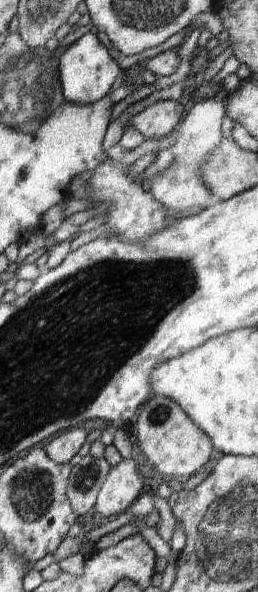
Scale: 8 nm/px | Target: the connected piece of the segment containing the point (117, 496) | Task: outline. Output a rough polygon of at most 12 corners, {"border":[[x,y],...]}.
{"border":[[132,458],[112,467],[98,492],[98,518],[113,519],[142,491]]}

